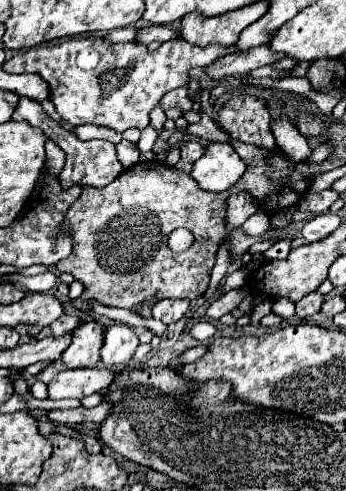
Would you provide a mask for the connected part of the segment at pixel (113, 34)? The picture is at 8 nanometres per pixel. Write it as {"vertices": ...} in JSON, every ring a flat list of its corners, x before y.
{"vertices":[[126,27,126,29,114,29,110,31,108,35,104,35,104,41,110,41,110,43,120,43,120,41,130,41,134,37,136,29,134,27]]}

